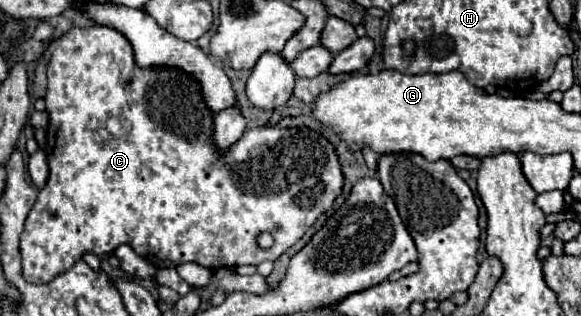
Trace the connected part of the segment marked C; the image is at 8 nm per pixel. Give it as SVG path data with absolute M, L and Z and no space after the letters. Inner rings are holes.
M73 27L63 37L55 39L51 45L51 59L47 63L47 113L49 113L49 127L47 127L47 149L53 153L47 153L49 161L49 179L47 185L39 191L39 197L25 221L25 231L21 235L21 257L23 257L23 277L29 283L49 283L53 277L69 271L77 261L83 259L85 253L103 255L115 251L119 245L127 243L131 249L153 263L157 269L161 267L175 267L187 261L199 263L207 269L221 269L221 267L239 267L241 265L259 265L261 261L269 259L275 261L281 253L285 253L293 243L297 243L309 227L317 221L317 217L325 211L329 211L335 203L335 199L341 195L345 185L345 175L341 171L339 157L335 153L335 147L329 143L327 137L321 133L309 129L309 127L257 127L247 129L243 137L237 141L239 145L239 157L219 157L215 153L213 143L213 117L207 113L207 107L203 105L203 99L199 97L199 85L191 81L183 71L179 69L139 69L133 61L133 49L129 41L115 29L109 27ZM91 119L99 121L99 127L91 129L87 123ZM261 233L271 233L275 239L275 245L271 249L261 249L257 244L257 237Z

